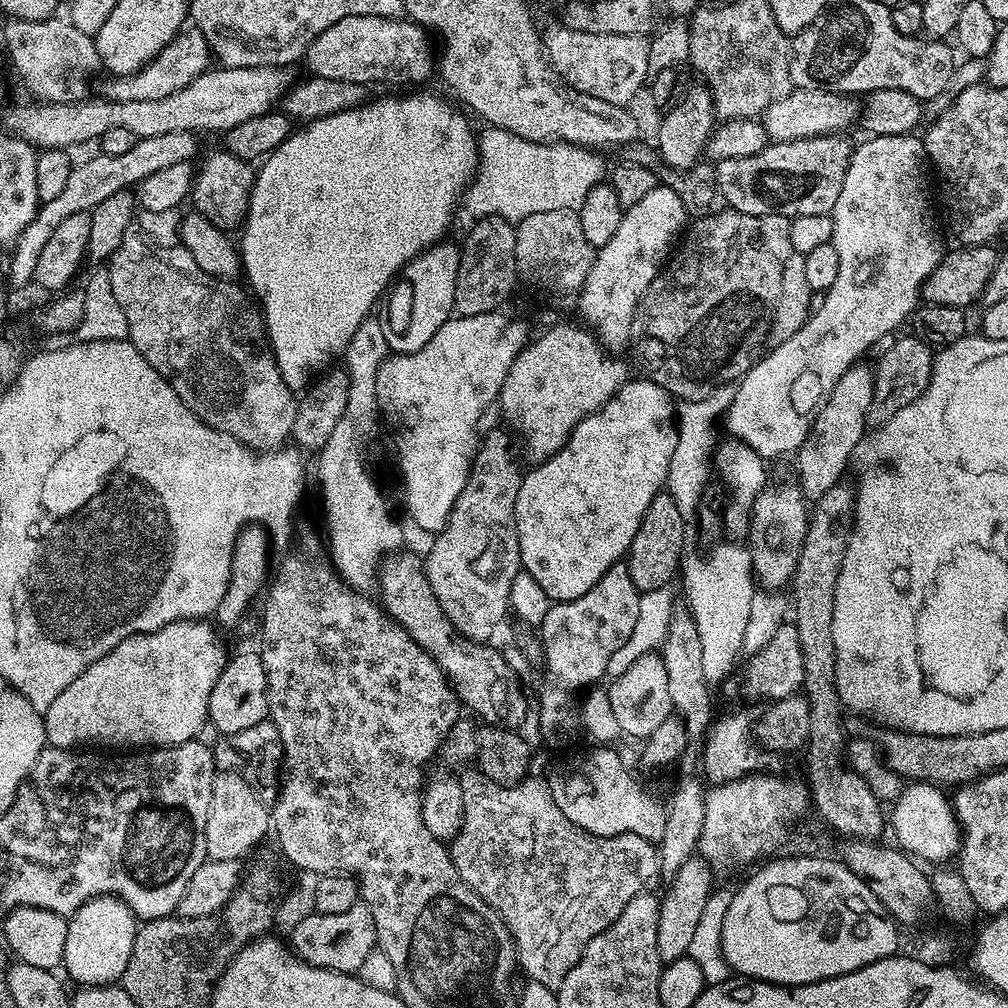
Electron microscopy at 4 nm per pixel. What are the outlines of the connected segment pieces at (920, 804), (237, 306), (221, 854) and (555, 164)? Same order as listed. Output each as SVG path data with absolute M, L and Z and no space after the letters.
M912 782L891 805L890 832L896 835L895 843L903 851L915 854L921 861L948 862L951 856L953 859L960 851L960 824L956 820L952 801L947 795L944 797L944 792L943 787L935 784Z
M129 234L124 237L122 246L118 246L118 250L112 255L111 260L107 261L106 269L118 305L122 306L122 311L126 314L126 322L129 324L127 339L131 340L132 345L142 354L142 358L146 358L146 362L150 362L150 366L154 366L154 370L158 370L158 374L162 374L162 378L166 378L170 382L170 386L174 386L178 398L182 398L185 406L203 424L209 424L214 430L230 434L236 440L237 445L244 447L245 444L245 449L258 452L273 451L281 447L291 437L297 397L294 395L293 389L286 386L286 382L276 365L276 359L272 356L272 350L268 346L268 337L264 331L264 317L259 307L243 287L241 287L242 289L239 288L239 283L219 280L210 274L206 274L206 270L202 270L202 266L198 266L198 262L194 262L194 258L190 258L190 254L183 246L174 248L153 247L140 234Z
M217 771L214 790L210 794L210 814L206 818L206 850L210 860L239 861L264 835L270 832L270 808L237 772Z
M491 126L478 136L476 175L462 197L462 208L472 218L501 216L519 222L546 210L579 210L590 190L605 179L604 160L599 151L563 142L536 144L533 140Z

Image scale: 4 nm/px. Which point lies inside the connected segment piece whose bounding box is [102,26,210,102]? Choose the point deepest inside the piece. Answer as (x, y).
(185, 57)

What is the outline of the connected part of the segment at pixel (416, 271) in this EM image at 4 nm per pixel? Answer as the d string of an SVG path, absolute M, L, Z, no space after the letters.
M441 242L424 249L406 267L401 268L387 293L388 320L384 333L393 353L417 352L438 334L438 330L453 315L454 290L458 278L459 247Z

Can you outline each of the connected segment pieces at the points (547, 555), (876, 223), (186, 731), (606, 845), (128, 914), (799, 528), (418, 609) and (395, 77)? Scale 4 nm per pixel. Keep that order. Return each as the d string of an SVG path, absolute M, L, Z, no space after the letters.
M647 378L639 379L625 380L624 385L603 404L600 411L590 414L585 420L578 422L578 426L572 431L570 438L564 443L564 447L558 449L550 459L529 467L523 473L520 489L516 495L516 533L520 547L520 563L523 571L528 572L530 578L534 578L534 582L538 582L538 586L542 586L542 590L546 590L549 601L573 600L586 594L586 590L590 590L590 586L597 584L602 578L602 574L606 574L606 570L610 570L610 566L621 563L627 557L628 547L634 542L634 534L638 534L638 526L642 526L642 514L646 514L650 502L654 502L654 498L668 483L668 467L674 452L678 431L677 425L675 423L672 425L674 397L654 381Z
M909 134L906 136L873 136L869 135L868 140L864 140L861 144L857 143L852 149L852 157L850 158L850 166L846 170L846 182L842 182L842 190L838 193L838 202L834 202L831 210L832 217L832 245L834 250L838 250L838 278L834 278L834 286L830 286L827 292L823 293L821 302L818 307L809 315L808 320L794 333L790 338L786 338L786 342L775 345L771 350L765 351L753 363L752 367L740 377L735 385L736 393L734 400L730 402L730 406L726 413L728 420L728 436L733 441L740 441L746 446L752 448L764 458L769 458L775 452L788 452L788 454L796 453L802 446L802 442L806 442L806 434L810 434L810 426L814 426L814 418L818 418L818 410L824 404L826 398L830 398L830 390L834 390L838 378L842 378L842 374L846 374L846 370L850 370L853 364L861 359L860 356L867 350L871 344L876 344L883 338L887 332L895 333L900 323L907 321L912 313L916 311L922 300L922 289L924 280L930 278L930 274L934 274L934 270L938 266L938 262L942 262L946 245L940 237L940 232L936 229L936 220L932 217L932 200L928 197L928 184L924 181L924 168L926 172L926 157L924 155L924 142L919 135Z
M179 620L173 624L162 626L153 632L134 634L130 638L118 642L118 646L114 646L114 650L110 650L110 654L98 658L82 675L74 678L74 682L70 682L70 686L66 686L66 690L62 690L62 694L58 694L58 698L54 698L54 702L50 702L50 706L42 713L45 741L54 748L75 749L77 746L101 744L104 747L101 749L104 750L148 750L169 748L175 744L197 739L201 735L200 731L203 730L204 724L206 728L209 723L208 703L210 702L210 694L214 690L214 682L218 682L218 678L222 674L224 665L228 663L230 655L229 649L224 649L224 644L220 641L219 634L221 635L221 633L211 623L209 624L208 622L197 622L195 620Z
M472 770L472 772L462 776L464 794L463 824L457 835L450 841L450 851L452 861L462 878L462 882L466 882L466 886L470 886L470 890L474 890L474 894L478 894L478 898L485 900L500 915L502 922L508 927L508 933L511 934L512 941L516 943L516 958L519 967L522 972L524 968L525 977L547 988L559 990L566 974L570 974L570 970L574 970L578 958L582 958L590 938L602 934L602 930L606 930L606 926L614 923L618 918L618 914L622 914L622 910L626 910L626 902L630 902L630 898L634 898L639 892L655 889L655 884L661 883L660 853L655 843L640 838L639 834L631 830L620 830L616 832L617 836L608 836L612 834L593 834L591 831L580 829L573 822L570 822L570 819L562 814L562 811L558 810L558 805L554 802L554 798L551 797L551 792L548 789L547 779L532 779L526 778L520 784L512 784L507 788L490 778L486 778L478 770Z
M95 896L73 912L67 923L62 963L63 970L68 971L67 979L77 980L75 983L80 986L115 985L123 981L130 950L134 950L137 916L116 896Z
M799 483L780 484L777 488L765 487L756 496L749 518L746 547L752 553L752 571L765 589L780 590L792 579L798 566L800 547L808 533L810 504Z
M404 551L389 555L378 569L378 593L384 598L382 604L388 615L435 658L461 705L467 711L469 708L473 717L481 716L483 723L493 728L519 729L519 724L528 716L528 700L515 670L498 649L491 648L491 643L468 640L457 632L438 598L434 598L434 590L424 573L423 559Z
M347 16L342 18L342 22L334 22L334 26L330 26L330 30L322 30L322 34L318 34L318 38L314 38L314 42L308 47L307 52L304 53L303 63L308 63L309 73L318 78L332 78L334 82L354 82L355 84L363 84L371 86L371 84L404 84L409 80L409 85L420 86L423 80L428 80L434 76L434 48L428 45L429 37L426 35L425 29L421 28L419 24L413 24L407 18L398 20L391 20L390 18L382 18L381 16Z

